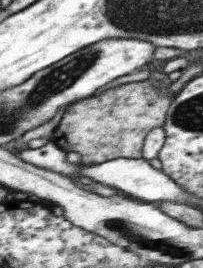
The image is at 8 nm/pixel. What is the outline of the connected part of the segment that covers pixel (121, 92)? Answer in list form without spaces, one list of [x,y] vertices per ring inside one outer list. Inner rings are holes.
[[[150,80],[125,83],[68,106],[50,141],[63,151],[79,153],[83,165],[97,165],[115,157],[137,159],[141,157],[141,143],[147,131],[162,127],[165,119],[165,97],[153,93]]]

